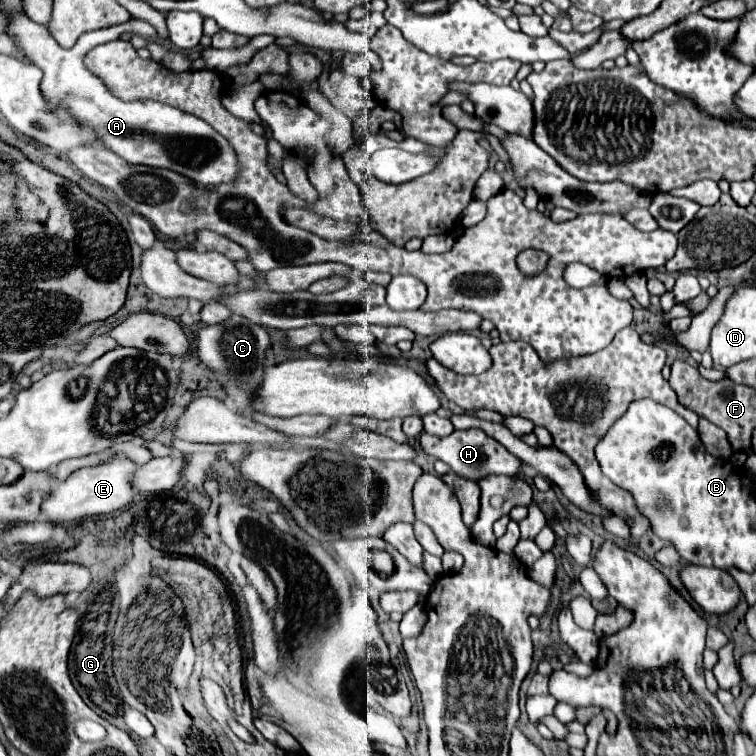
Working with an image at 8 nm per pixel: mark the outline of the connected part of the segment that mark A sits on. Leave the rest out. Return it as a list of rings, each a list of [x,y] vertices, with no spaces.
[[[21,14],[11,20],[9,36],[15,38],[21,54],[33,60],[33,64],[43,70],[41,94],[45,96],[45,102],[51,108],[69,110],[69,114],[75,116],[77,124],[81,124],[83,128],[93,128],[99,144],[113,150],[129,164],[169,168],[183,176],[189,176],[203,186],[233,182],[237,176],[237,166],[233,166],[233,152],[227,152],[227,140],[219,132],[215,132],[205,120],[185,112],[177,112],[177,108],[155,100],[125,102],[113,96],[109,88],[101,84],[101,78],[93,76],[83,66],[85,50],[116,40],[128,31],[147,40],[158,35],[149,23],[131,18],[120,25],[83,33],[73,48],[61,48],[45,26],[39,26],[31,22],[25,14]]]

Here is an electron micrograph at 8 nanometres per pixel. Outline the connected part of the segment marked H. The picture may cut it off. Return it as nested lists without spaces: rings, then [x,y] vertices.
[[[469,428],[469,430],[453,430],[449,436],[431,436],[427,432],[423,432],[419,436],[421,442],[421,450],[425,454],[431,454],[435,458],[439,458],[441,462],[445,462],[453,474],[465,478],[465,480],[473,480],[479,482],[485,476],[491,474],[505,474],[505,476],[517,476],[523,460],[509,454],[509,450],[505,450],[503,444],[499,444],[497,440],[493,440],[491,436],[487,436],[485,432],[481,432],[479,428]]]

